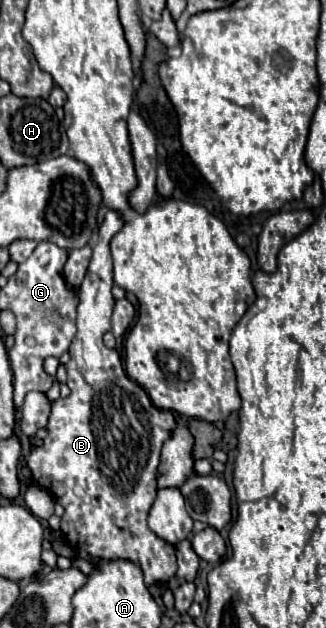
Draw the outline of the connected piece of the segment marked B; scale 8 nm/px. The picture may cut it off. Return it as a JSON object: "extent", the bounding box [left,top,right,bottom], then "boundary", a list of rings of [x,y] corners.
{"extent":[26,210,176,586],"boundary":[[[114,210],[106,212],[106,218],[96,234],[94,254],[86,272],[86,278],[80,286],[80,304],[78,304],[78,332],[76,338],[82,340],[82,356],[84,366],[78,366],[76,360],[66,364],[68,372],[68,388],[72,390],[68,398],[60,398],[52,402],[50,420],[48,420],[48,436],[42,440],[38,448],[32,448],[26,462],[30,462],[30,472],[34,482],[48,490],[56,502],[64,506],[64,516],[60,524],[60,534],[72,546],[88,552],[98,558],[134,558],[144,570],[144,580],[148,586],[156,582],[168,582],[176,574],[176,550],[174,546],[162,542],[146,524],[148,510],[156,498],[156,470],[160,462],[160,448],[164,440],[170,438],[176,428],[176,414],[168,410],[158,410],[150,400],[146,390],[132,382],[124,368],[116,350],[110,350],[102,344],[102,336],[110,330],[110,316],[114,308],[112,298],[112,266],[110,266],[110,238],[122,228],[118,222],[118,214]]]}

